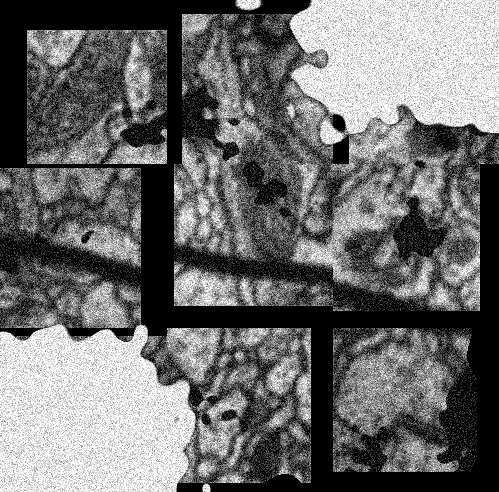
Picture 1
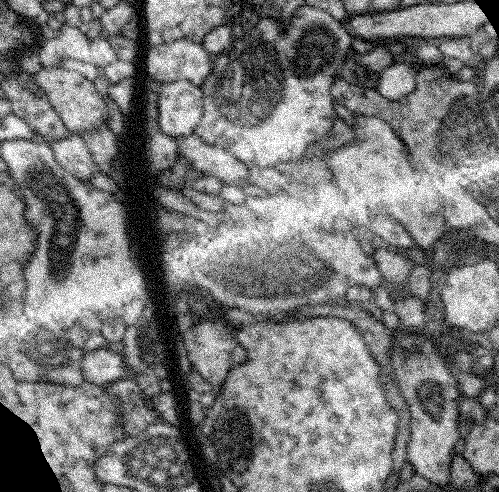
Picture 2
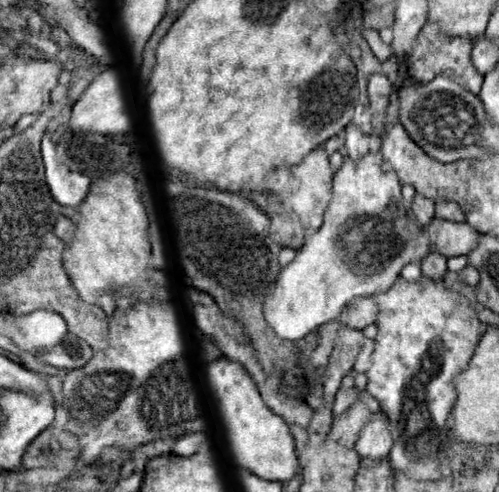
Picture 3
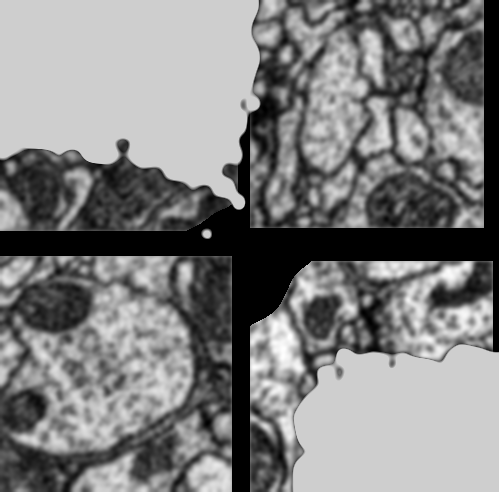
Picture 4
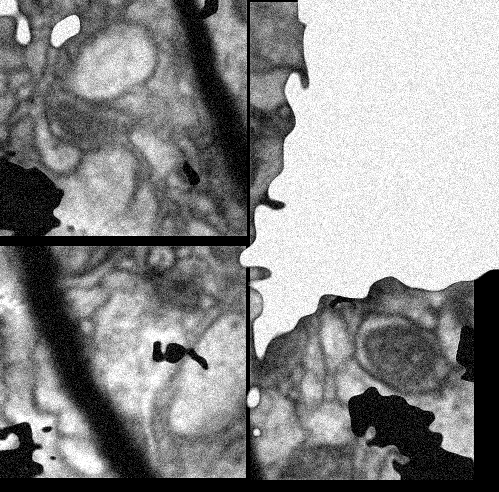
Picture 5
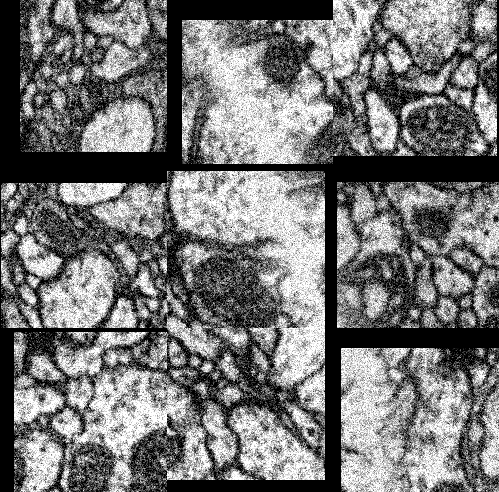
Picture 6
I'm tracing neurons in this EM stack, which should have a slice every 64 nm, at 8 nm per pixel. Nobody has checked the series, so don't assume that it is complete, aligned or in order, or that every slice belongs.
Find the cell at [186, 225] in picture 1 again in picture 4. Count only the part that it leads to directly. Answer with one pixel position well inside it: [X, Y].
[335, 189]

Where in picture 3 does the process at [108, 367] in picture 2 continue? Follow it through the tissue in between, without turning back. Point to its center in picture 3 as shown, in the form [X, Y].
[454, 239]

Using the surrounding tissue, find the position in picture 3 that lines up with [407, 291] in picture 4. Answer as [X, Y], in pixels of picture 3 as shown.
[460, 348]

